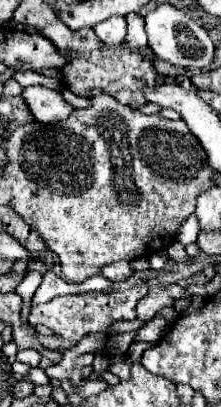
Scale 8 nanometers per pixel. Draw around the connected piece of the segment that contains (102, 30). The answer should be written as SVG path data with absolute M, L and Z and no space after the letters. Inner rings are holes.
M111 16L103 22L99 22L95 28L95 34L97 38L103 42L103 44L121 44L127 36L127 24L125 24L125 18L123 16Z

